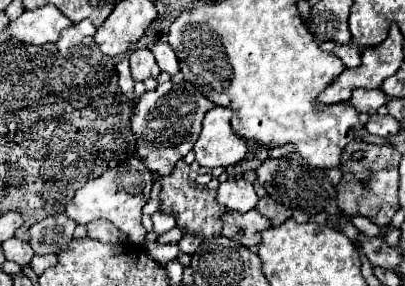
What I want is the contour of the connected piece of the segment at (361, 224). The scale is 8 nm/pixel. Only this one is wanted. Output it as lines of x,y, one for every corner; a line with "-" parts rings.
356,216
356,217
352,217
350,221
357,229
360,230
360,232
362,232
368,237
373,237
373,236
381,237
383,235
381,228
378,225
372,223
366,217

